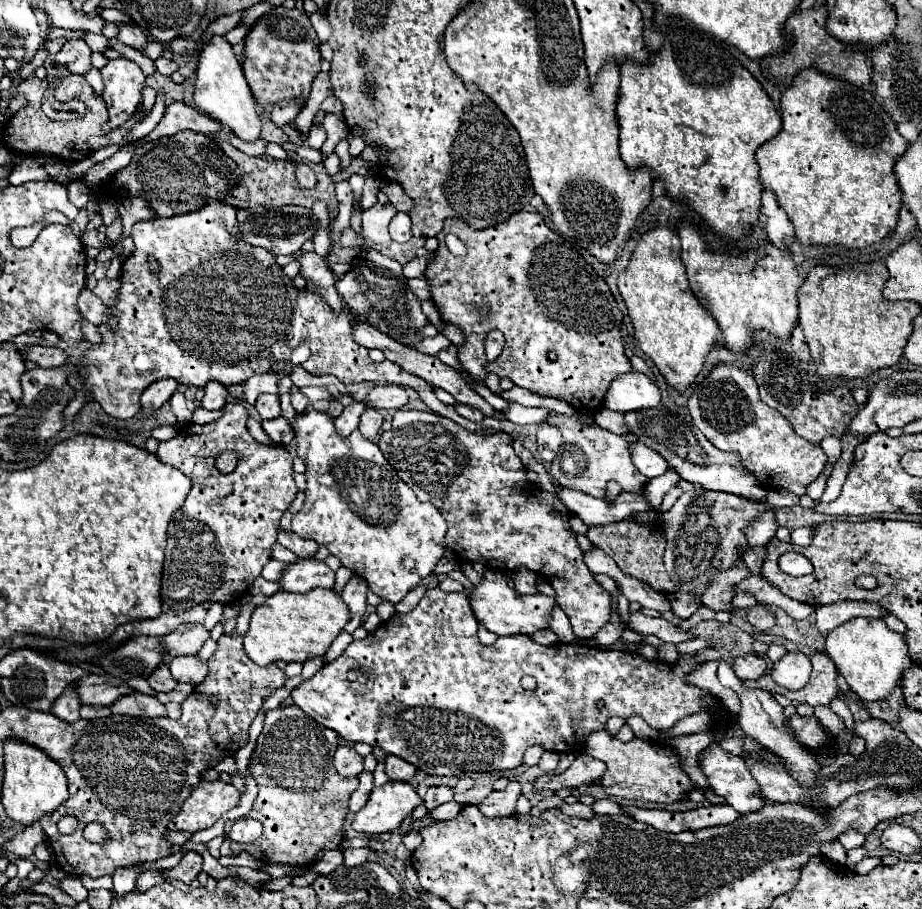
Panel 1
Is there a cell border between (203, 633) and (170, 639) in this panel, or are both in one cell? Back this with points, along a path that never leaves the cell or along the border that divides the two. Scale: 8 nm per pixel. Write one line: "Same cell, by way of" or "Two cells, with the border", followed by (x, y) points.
Same cell, by way of (172, 641)

